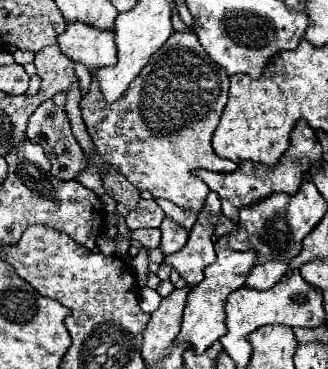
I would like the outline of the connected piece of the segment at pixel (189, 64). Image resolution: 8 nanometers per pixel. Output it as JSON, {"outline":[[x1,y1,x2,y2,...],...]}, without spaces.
{"outline":[[192,30,174,32,162,44,162,48,154,52,150,62,142,68,142,74,138,74,138,78,128,86,122,98,118,98,110,106,104,104,98,82,92,78,88,92,80,100,80,110,96,152,92,156,86,156,88,166,76,176,76,180,100,196,104,194,102,166,108,164,116,166,118,172,126,176,126,180,132,182,138,190,148,190,152,196,166,198,182,208,200,210,208,196,208,186,204,186,204,182,192,174,192,170,206,168,214,172,232,172,236,168,232,160,220,158,210,144,210,138,220,122,220,114,228,102,228,86,230,82,226,70,222,70,222,66,218,66,206,54,202,44,198,42,198,36]]}

